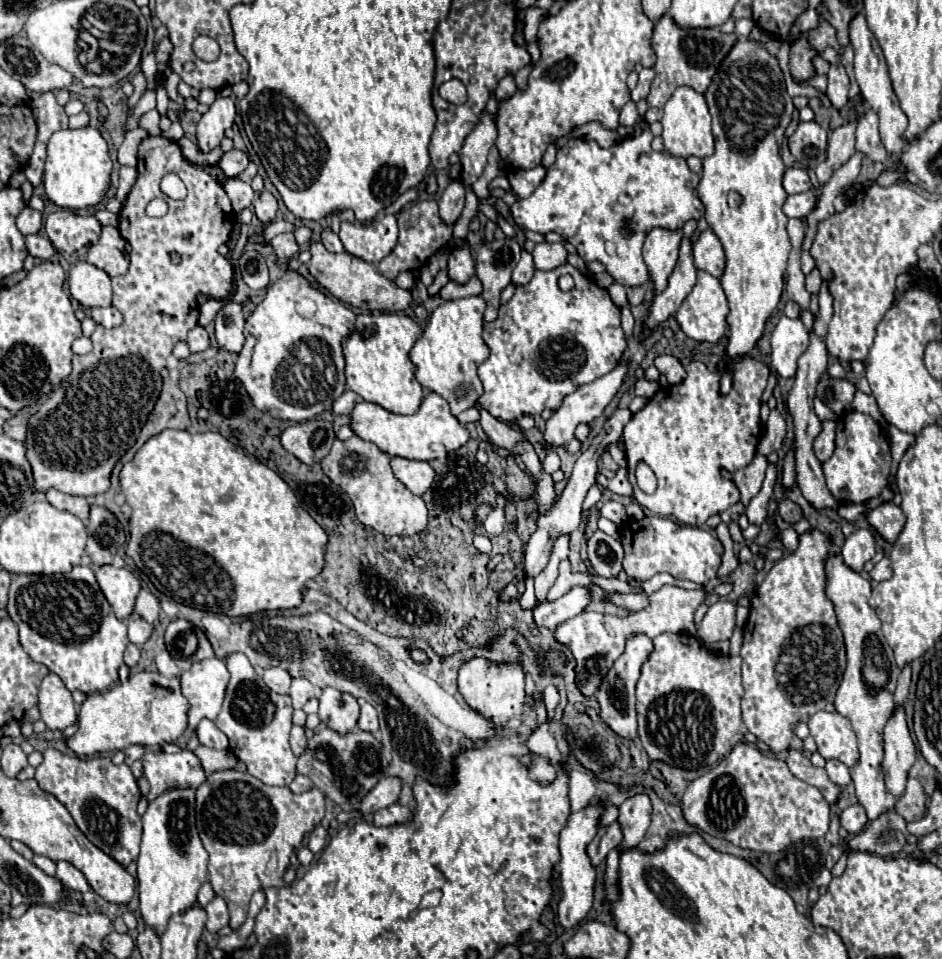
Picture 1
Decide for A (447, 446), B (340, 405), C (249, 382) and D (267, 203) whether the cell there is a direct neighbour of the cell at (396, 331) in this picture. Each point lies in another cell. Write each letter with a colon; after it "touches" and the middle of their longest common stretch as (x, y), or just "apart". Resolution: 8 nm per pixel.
A: touches (392, 411)
B: touches (354, 392)
C: touches (343, 352)
D: apart

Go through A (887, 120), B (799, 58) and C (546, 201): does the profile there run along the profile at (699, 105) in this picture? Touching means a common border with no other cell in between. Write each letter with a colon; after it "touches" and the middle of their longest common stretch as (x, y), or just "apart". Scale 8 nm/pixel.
A: apart
B: apart
C: touches (674, 155)

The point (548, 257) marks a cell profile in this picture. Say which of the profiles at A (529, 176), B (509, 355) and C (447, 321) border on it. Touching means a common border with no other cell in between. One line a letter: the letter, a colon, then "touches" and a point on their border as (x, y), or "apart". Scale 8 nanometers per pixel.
A: apart
B: touches (551, 269)
C: apart

